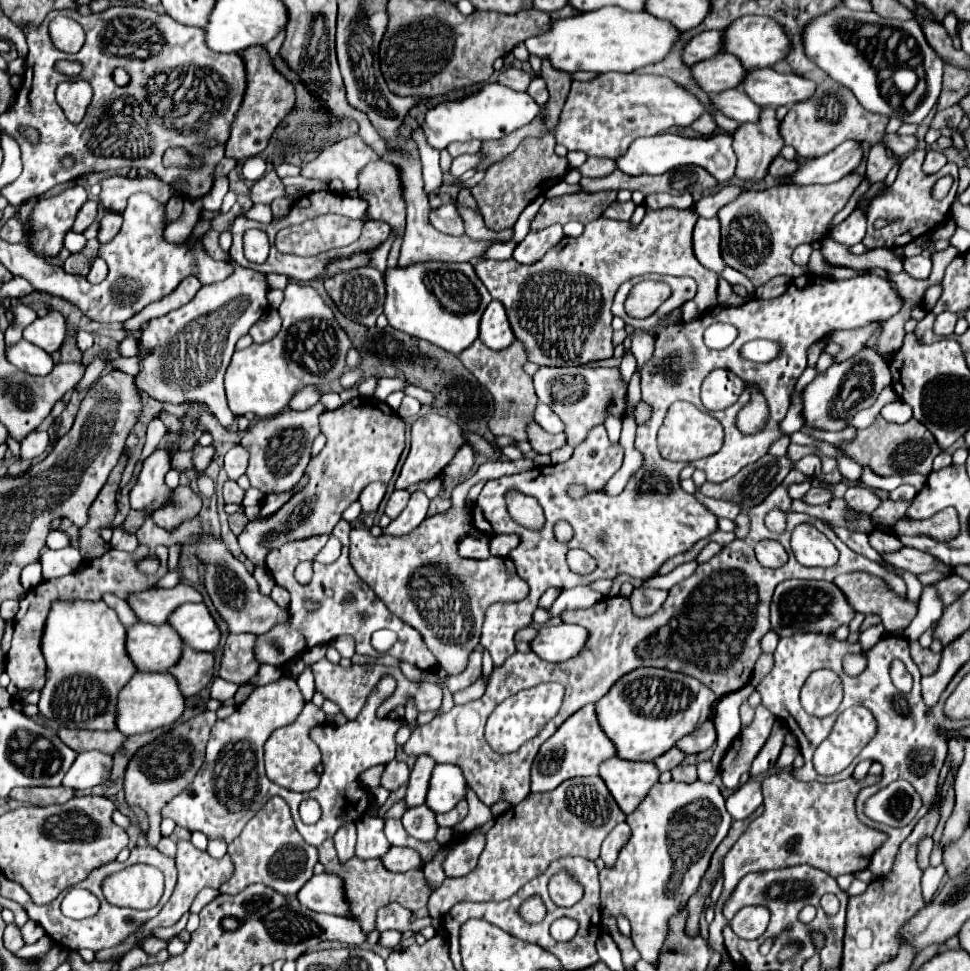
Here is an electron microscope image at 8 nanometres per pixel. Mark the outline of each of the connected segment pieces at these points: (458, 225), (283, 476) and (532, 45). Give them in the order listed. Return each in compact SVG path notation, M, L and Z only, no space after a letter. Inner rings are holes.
M442 205L434 211L430 211L430 223L448 235L464 235L464 223L460 215L456 213L454 205Z
M322 403L306 411L282 411L270 419L256 421L246 435L242 437L242 445L250 451L250 465L248 465L248 479L252 487L260 489L262 493L282 493L292 489L310 461L310 447L320 433L318 417L324 411Z
M602 7L590 13L578 13L568 19L550 21L550 29L546 33L526 39L526 49L540 59L548 59L554 69L566 73L632 73L644 65L662 61L670 53L678 35L680 31L674 29L668 21L660 21L650 13L632 13L618 7Z

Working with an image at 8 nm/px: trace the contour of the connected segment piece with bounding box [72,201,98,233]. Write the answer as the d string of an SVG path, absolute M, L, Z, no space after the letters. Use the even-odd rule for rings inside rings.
M88 201L88 203L80 209L80 213L78 213L76 221L74 221L72 231L74 231L74 233L84 233L86 227L88 227L90 223L94 223L96 213L98 213L98 203L96 203L96 201Z

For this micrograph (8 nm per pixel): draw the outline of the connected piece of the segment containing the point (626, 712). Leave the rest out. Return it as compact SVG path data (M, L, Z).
M642 667L642 669L634 669L634 673L626 673L626 677L618 679L608 689L608 693L600 701L596 701L596 717L606 737L610 737L610 741L614 743L616 757L626 761L654 761L656 757L672 749L678 739L682 739L686 733L692 733L698 725L710 719L716 701L718 697L694 677L674 673L668 669Z

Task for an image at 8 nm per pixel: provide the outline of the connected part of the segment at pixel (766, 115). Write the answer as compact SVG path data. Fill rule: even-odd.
M762 107L758 123L742 123L734 133L734 153L738 157L736 177L752 183L760 181L772 159L784 147L780 137L780 121L774 107Z

